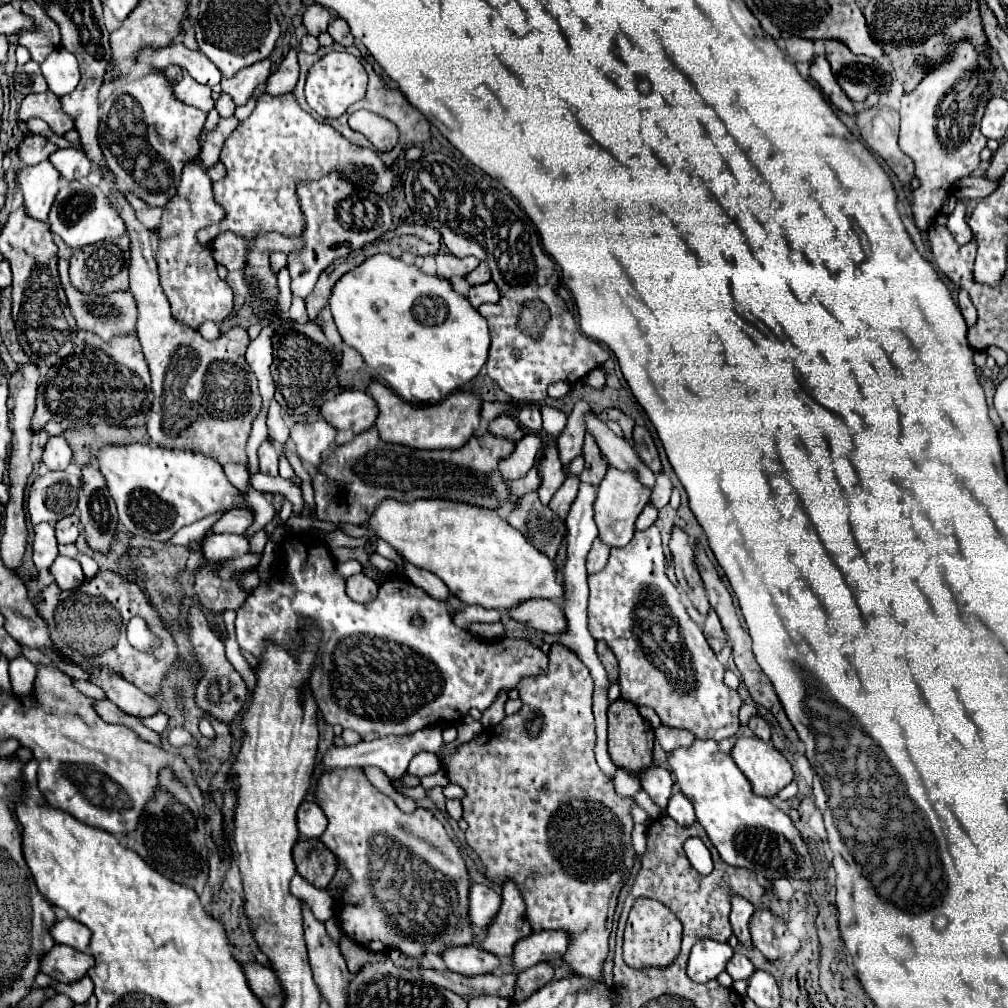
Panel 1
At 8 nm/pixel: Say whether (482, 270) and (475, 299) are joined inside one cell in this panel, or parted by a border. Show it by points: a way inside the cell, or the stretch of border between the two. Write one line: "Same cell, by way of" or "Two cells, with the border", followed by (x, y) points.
Two cells, with the border (472, 285), (485, 284), (485, 282), (490, 282), (492, 279)

